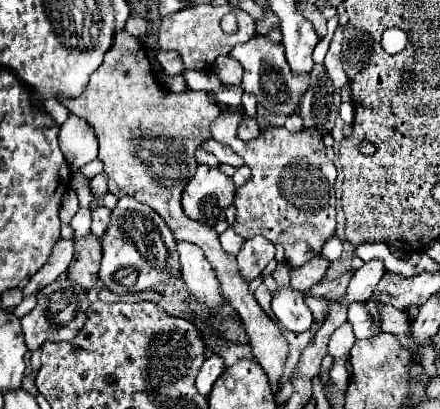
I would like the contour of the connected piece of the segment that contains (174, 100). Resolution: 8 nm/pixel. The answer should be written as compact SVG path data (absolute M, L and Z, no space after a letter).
M126 29L114 35L114 43L110 51L106 51L102 67L90 77L86 91L80 97L62 97L60 101L70 113L86 119L94 129L98 137L98 159L104 161L104 173L108 175L108 191L116 197L132 195L140 203L146 203L166 221L178 241L194 243L204 251L208 263L214 267L224 301L236 311L246 329L254 359L264 367L270 387L278 393L280 377L288 361L286 337L248 291L246 279L238 275L236 257L222 249L216 229L190 221L180 205L180 195L198 167L194 151L202 141L210 139L210 123L218 117L218 105L212 103L204 91L170 93L160 89L144 47Z

